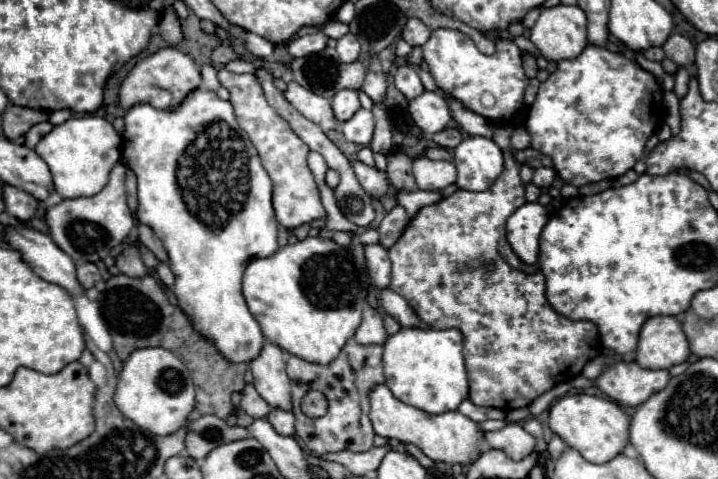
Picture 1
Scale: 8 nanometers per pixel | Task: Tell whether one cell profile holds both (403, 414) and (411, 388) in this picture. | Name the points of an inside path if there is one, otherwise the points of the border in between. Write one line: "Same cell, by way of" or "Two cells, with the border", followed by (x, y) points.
Two cells, with the border (385, 384), (392, 391), (394, 397), (403, 401), (406, 405), (412, 405), (412, 407), (421, 409), (430, 415), (445, 413)

